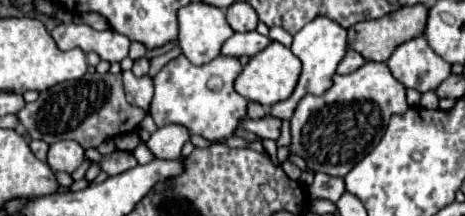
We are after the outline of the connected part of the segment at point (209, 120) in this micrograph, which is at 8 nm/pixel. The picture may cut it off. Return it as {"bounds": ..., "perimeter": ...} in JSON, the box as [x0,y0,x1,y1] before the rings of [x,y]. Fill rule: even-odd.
{"bounds":[148,55,248,141],"perimeter":[[[178,55],[154,77],[156,93],[148,113],[158,127],[178,123],[188,127],[192,135],[202,135],[210,141],[232,137],[238,121],[246,115],[248,105],[248,101],[234,91],[234,79],[240,71],[242,65],[236,57],[220,55],[206,65],[192,65],[184,55]]]}

